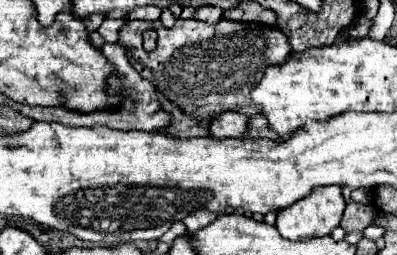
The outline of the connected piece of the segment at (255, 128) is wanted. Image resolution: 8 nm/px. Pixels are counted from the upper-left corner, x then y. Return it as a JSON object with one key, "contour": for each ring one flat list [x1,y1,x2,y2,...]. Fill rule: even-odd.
{"contour":[[262,114,254,116,248,120,248,132,246,132,246,138,252,138,252,140,260,140,260,138,270,138,274,142,280,142,282,138,276,136,276,132,272,132,272,128,268,128,268,120,264,120]]}

